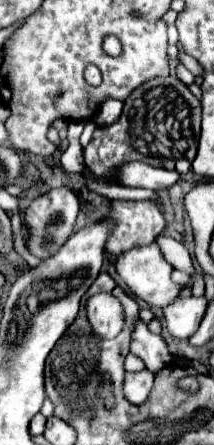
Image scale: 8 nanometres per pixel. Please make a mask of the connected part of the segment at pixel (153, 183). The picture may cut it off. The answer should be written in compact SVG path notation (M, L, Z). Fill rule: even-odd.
M132 162L124 164L118 174L118 184L122 186L136 186L136 188L148 188L148 190L168 190L176 182L180 182L180 174L166 168L154 168L144 162Z

